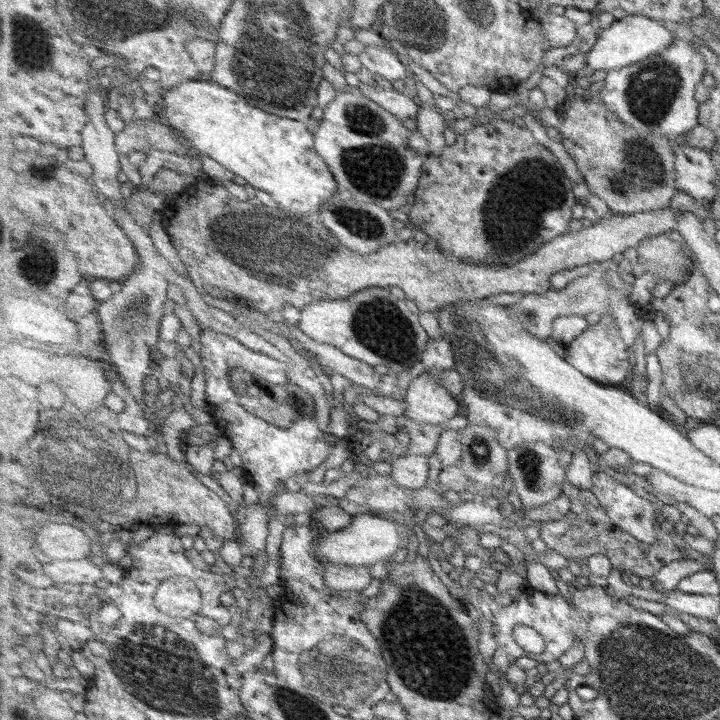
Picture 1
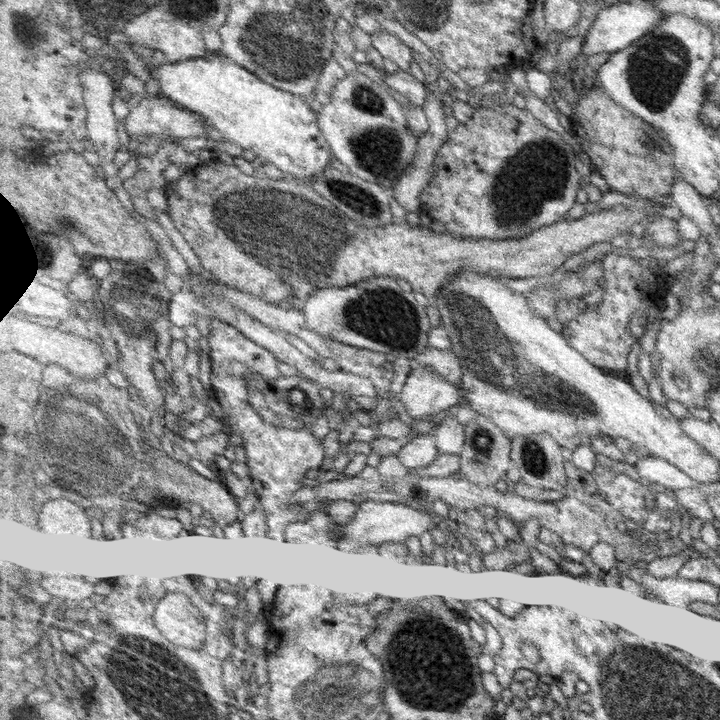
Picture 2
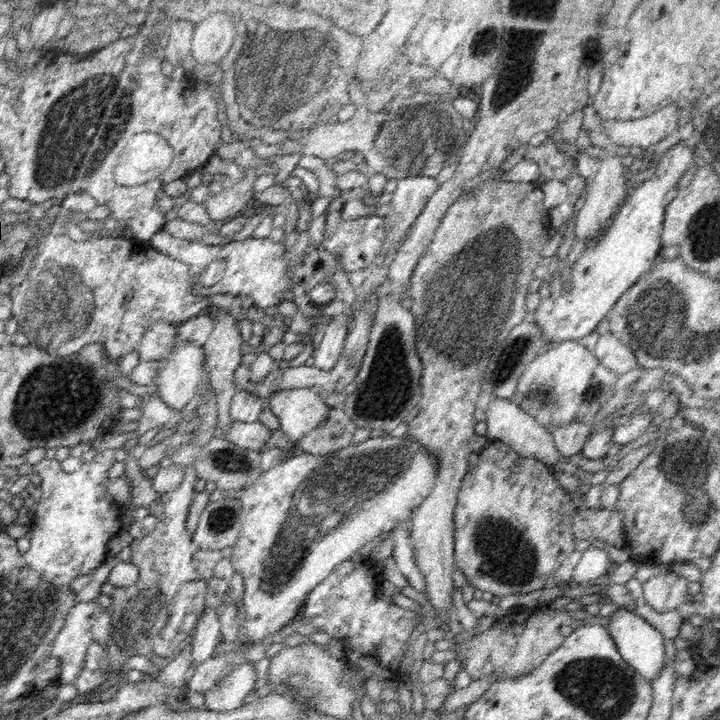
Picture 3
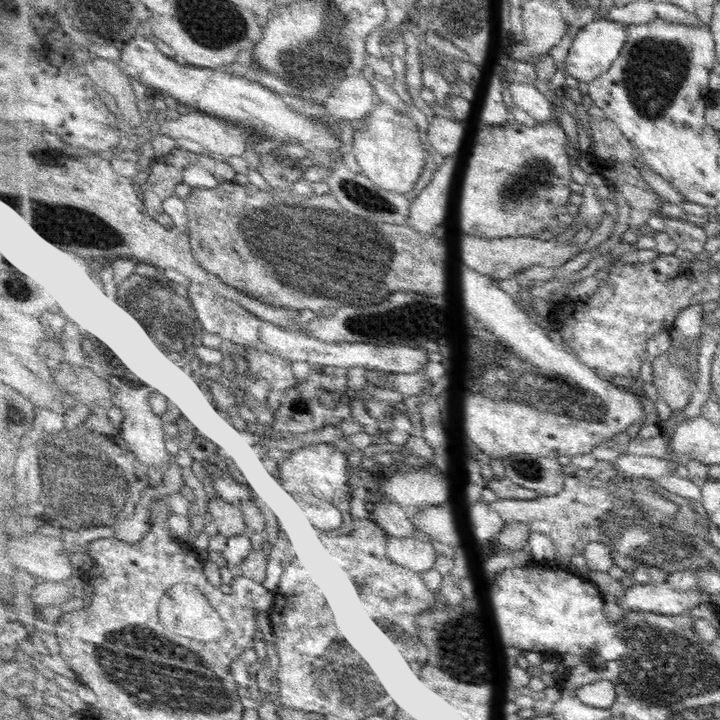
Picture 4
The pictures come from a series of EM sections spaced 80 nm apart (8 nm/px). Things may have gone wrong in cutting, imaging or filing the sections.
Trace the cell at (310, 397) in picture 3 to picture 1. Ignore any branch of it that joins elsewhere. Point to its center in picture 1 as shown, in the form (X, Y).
(427, 400)

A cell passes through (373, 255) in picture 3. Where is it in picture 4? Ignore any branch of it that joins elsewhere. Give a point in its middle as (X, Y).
(278, 373)

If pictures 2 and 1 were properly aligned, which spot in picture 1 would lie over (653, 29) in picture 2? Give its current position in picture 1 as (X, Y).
(650, 48)

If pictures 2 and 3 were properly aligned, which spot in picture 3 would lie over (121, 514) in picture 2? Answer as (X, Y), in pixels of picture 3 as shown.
(217, 99)

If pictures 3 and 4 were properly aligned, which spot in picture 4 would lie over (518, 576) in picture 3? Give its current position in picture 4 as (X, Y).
(549, 170)

